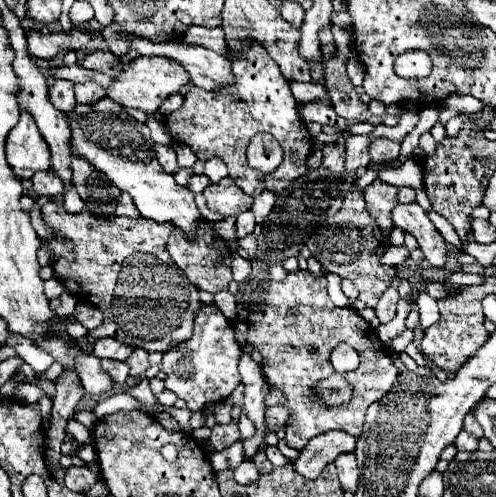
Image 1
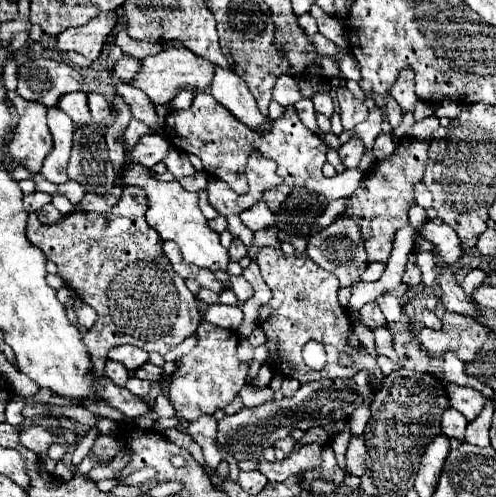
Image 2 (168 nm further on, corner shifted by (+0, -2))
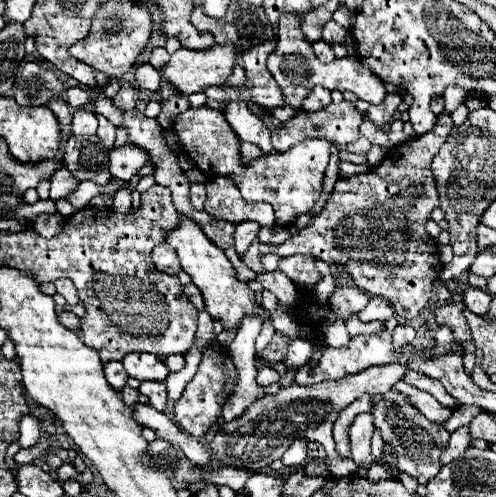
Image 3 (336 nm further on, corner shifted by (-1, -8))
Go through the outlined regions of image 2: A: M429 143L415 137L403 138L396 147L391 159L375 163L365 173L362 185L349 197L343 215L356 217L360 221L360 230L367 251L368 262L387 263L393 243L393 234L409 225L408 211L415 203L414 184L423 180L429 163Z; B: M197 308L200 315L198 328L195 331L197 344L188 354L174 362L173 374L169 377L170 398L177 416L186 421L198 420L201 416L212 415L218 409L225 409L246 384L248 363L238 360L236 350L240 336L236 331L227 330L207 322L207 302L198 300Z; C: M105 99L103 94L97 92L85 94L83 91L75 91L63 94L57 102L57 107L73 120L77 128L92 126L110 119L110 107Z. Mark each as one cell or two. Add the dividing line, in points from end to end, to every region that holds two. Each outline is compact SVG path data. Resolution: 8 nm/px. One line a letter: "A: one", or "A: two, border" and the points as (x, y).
A: one
B: one
C: two, border (86, 94), (87, 107), (93, 123)

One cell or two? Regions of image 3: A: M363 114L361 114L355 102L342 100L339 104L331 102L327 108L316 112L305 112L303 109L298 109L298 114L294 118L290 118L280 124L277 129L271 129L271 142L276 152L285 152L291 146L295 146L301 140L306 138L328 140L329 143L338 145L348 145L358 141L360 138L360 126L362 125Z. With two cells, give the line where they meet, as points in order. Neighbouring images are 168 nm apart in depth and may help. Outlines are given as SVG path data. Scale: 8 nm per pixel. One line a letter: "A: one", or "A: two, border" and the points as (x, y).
A: one

